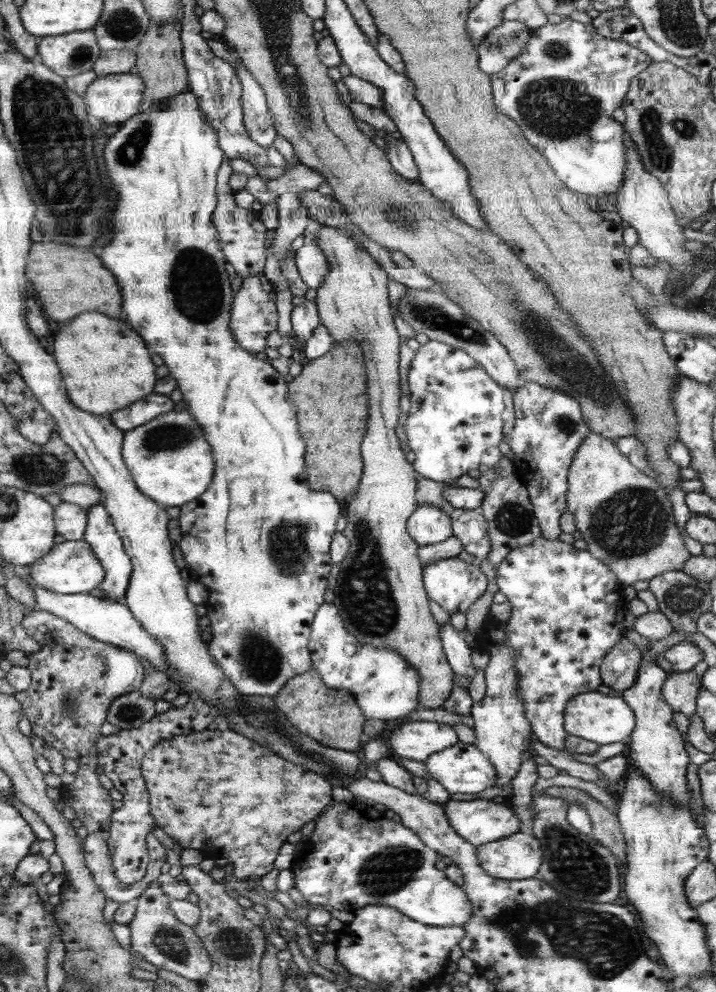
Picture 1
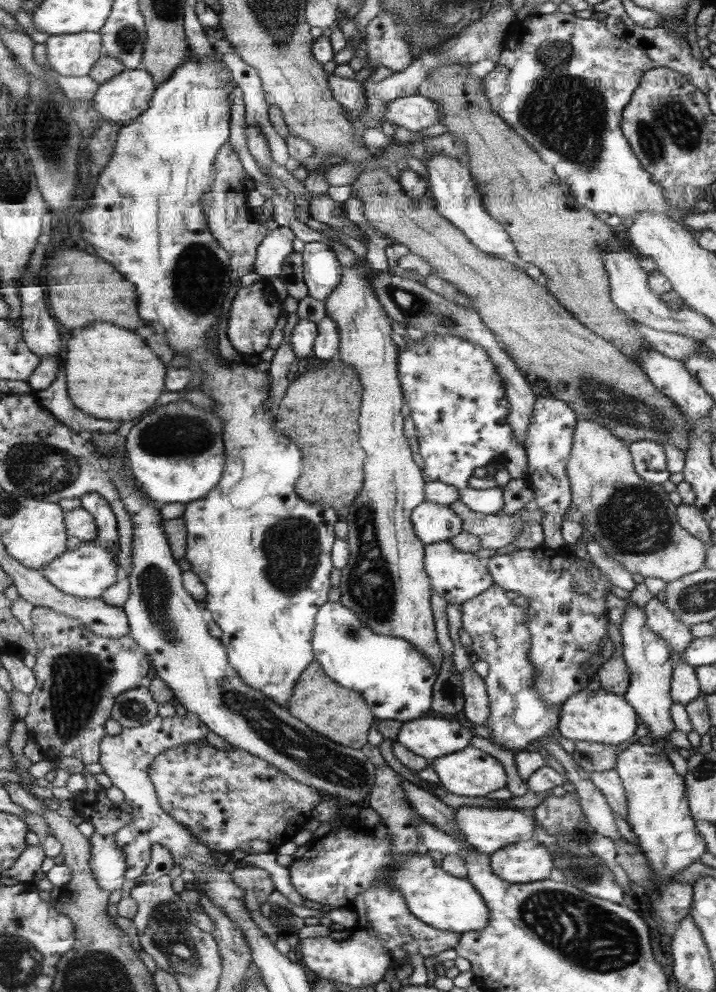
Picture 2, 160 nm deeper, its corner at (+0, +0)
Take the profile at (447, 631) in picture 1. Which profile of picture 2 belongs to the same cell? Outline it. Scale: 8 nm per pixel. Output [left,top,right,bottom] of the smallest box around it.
[461,668,491,726]

